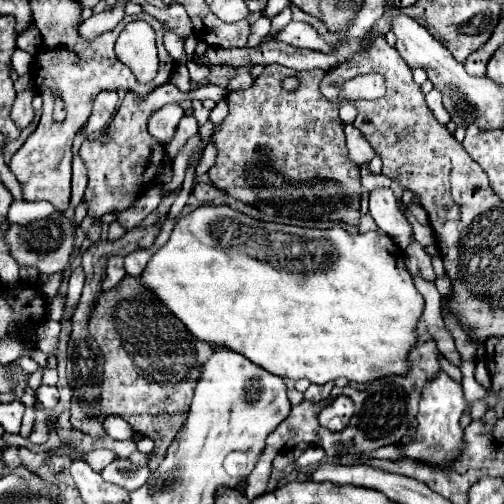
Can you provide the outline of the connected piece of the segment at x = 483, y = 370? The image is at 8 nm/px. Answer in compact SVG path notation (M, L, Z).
M478 360L478 362L476 362L474 378L476 378L476 382L478 382L478 384L482 384L484 388L490 388L490 386L492 386L492 384L490 384L490 376L488 376L488 368L486 368L486 364L484 364L482 360Z

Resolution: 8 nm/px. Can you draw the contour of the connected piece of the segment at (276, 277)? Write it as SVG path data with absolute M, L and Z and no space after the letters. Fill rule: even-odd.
M202 206L194 210L192 214L184 216L182 220L178 220L168 244L164 244L152 256L146 270L142 272L142 284L148 286L152 292L156 292L156 296L164 300L170 312L176 318L180 318L196 338L212 346L224 344L280 378L290 378L290 380L306 378L312 384L326 384L340 376L358 384L368 384L386 376L404 376L410 370L408 356L414 344L418 342L416 324L424 310L424 298L414 288L412 276L404 266L404 254L400 252L400 248L396 248L396 242L390 236L376 234L376 232L350 234L340 226L334 226L330 230L318 230L318 228L300 228L300 226L284 226L284 224L274 224L274 222L260 222L228 206Z

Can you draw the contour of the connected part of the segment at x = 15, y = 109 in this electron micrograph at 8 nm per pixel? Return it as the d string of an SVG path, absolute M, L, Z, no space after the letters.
M28 88L28 90L22 90L16 94L16 100L14 100L14 106L12 106L12 120L16 122L18 128L26 128L32 118L34 118L34 110L32 110L32 98L36 96L38 92L34 88Z

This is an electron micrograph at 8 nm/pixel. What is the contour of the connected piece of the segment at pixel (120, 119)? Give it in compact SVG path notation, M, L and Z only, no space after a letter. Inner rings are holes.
M172 82L154 88L146 98L136 96L136 92L126 92L116 112L116 118L108 126L110 142L102 144L96 138L96 140L86 140L80 146L80 156L88 166L88 186L86 186L84 200L90 206L88 214L92 218L100 218L108 212L126 210L126 204L132 204L140 194L140 190L156 178L158 166L162 164L166 152L164 146L148 134L146 122L158 108L172 102L182 102L186 98L188 94L180 92Z

